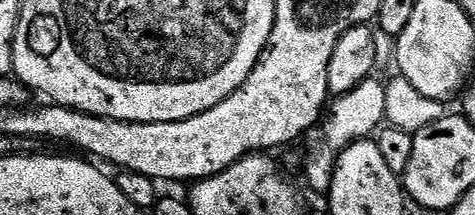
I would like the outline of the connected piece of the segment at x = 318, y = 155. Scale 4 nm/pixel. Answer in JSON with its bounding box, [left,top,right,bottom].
[306,80,386,194]

